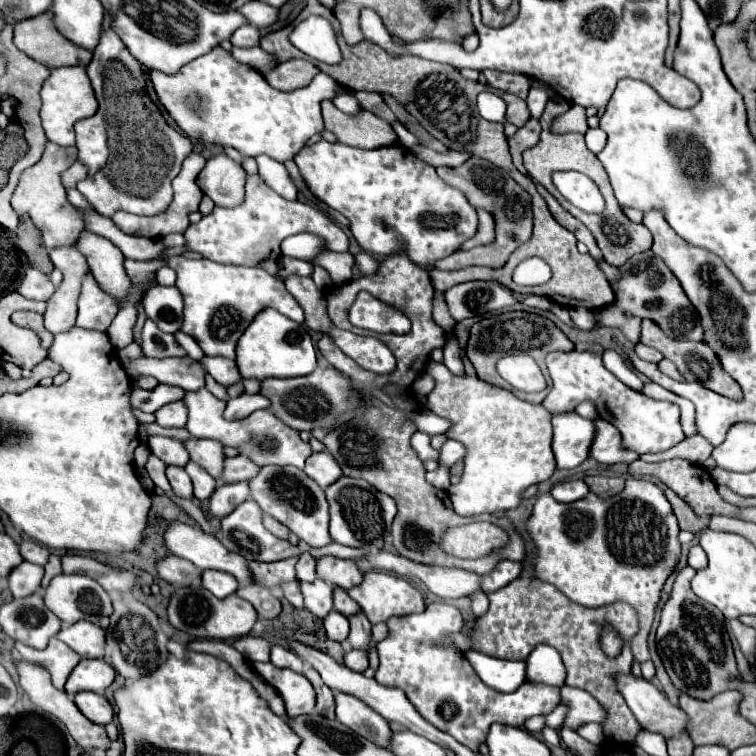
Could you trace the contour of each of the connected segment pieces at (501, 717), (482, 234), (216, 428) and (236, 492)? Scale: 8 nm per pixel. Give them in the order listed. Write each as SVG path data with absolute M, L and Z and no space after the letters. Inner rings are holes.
M433 602L421 614L389 620L387 626L389 636L377 644L381 662L375 680L389 688L401 688L429 724L451 734L473 752L479 752L479 744L485 742L491 724L521 726L527 718L545 716L559 704L559 688L555 686L525 682L513 694L501 694L485 686L463 654L455 650L455 644L443 636L463 628L461 612L455 606ZM437 642L443 642L447 648L439 648Z
M479 210L479 230L477 234L467 240L462 246L461 250L468 250L475 248L475 246L487 246L495 240L495 224L493 224L493 216L489 216L487 212Z
M201 388L201 390L195 390L195 392L185 392L183 402L185 402L187 410L189 410L189 420L187 420L185 428L195 438L211 438L211 440L221 442L223 446L237 448L241 456L247 456L257 466L275 464L275 466L297 466L297 468L303 468L305 460L313 454L309 442L303 442L299 438L297 430L285 426L269 410L257 410L251 416L247 416L245 420L233 420L233 422L223 420L225 402L215 398L213 394L209 394L207 388Z
M237 482L237 484L223 484L217 486L215 492L209 498L209 510L213 516L223 518L227 516L235 506L245 502L249 498L249 486L247 482Z

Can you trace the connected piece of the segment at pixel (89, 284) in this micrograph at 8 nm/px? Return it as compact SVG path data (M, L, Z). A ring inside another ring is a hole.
M87 272L83 276L81 294L79 294L77 326L97 330L97 332L107 332L117 310L119 310L117 300L111 294L105 294L95 282L93 274Z

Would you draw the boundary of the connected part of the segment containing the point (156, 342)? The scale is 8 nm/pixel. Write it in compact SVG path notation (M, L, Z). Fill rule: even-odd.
M151 320L145 322L141 330L141 350L147 358L183 358L185 350L175 342L171 334L161 332Z

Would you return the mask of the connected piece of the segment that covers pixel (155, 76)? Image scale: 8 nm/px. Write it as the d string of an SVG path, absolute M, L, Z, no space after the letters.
M221 46L213 48L211 52L195 58L193 62L185 64L177 74L163 74L159 70L149 70L149 78L153 82L155 94L163 108L169 112L169 116L177 122L177 126L191 138L191 140L201 140L203 144L217 144L217 146L231 146L239 150L243 156L259 156L267 154L277 162L291 160L303 144L313 136L323 130L323 120L321 120L321 100L333 98L335 90L339 84L329 78L327 74L319 72L309 86L291 90L291 92L281 92L271 88L263 74L255 72L247 64L241 64L233 60L231 52L223 50Z

